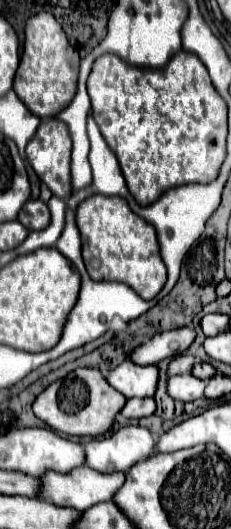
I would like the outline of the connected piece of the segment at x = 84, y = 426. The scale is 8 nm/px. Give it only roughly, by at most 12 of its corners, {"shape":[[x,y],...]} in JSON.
{"shape":[[80,368],[88,404],[66,414],[54,382],[32,406],[50,428],[68,436],[100,436],[112,428],[126,396],[98,368]]}

